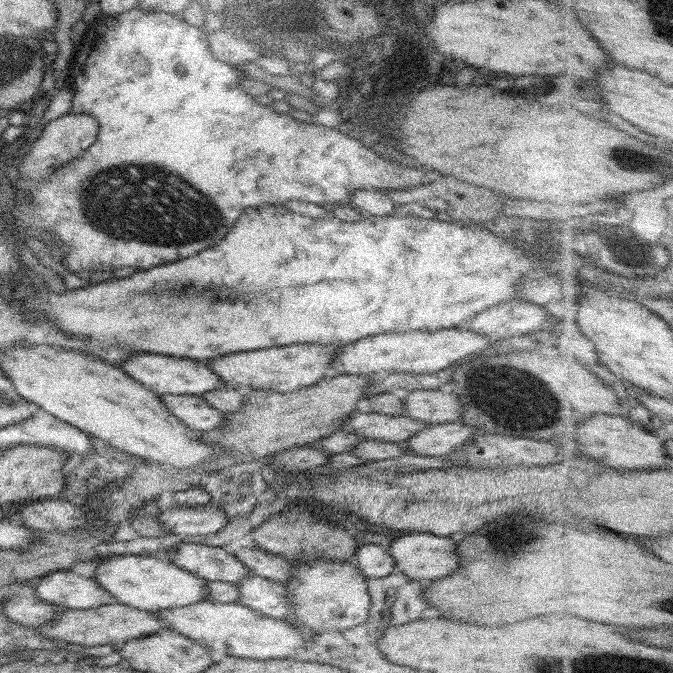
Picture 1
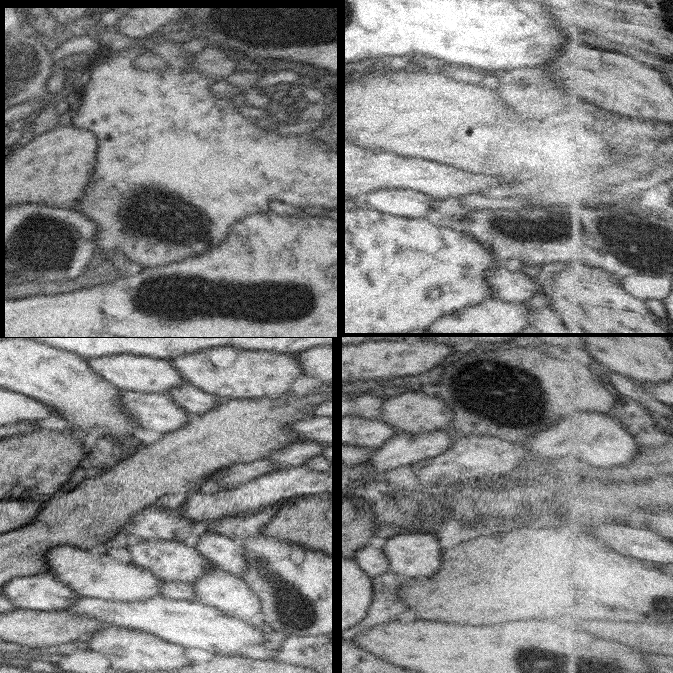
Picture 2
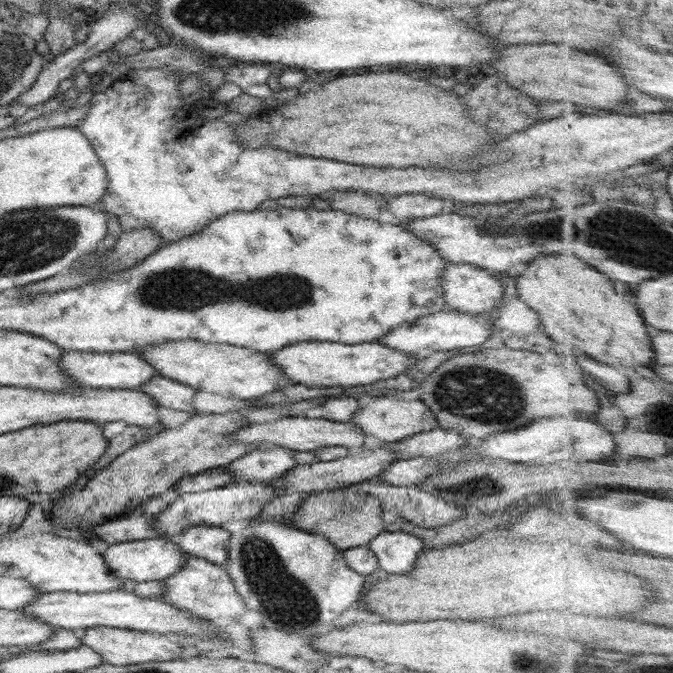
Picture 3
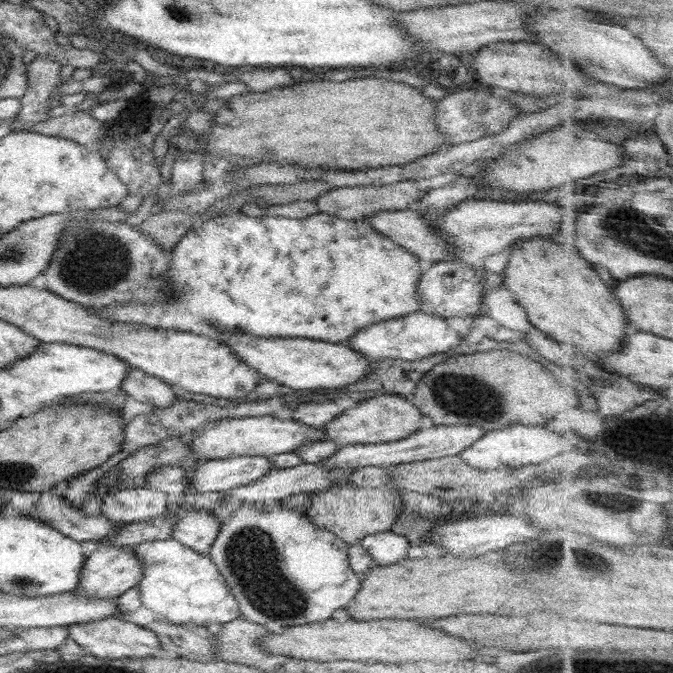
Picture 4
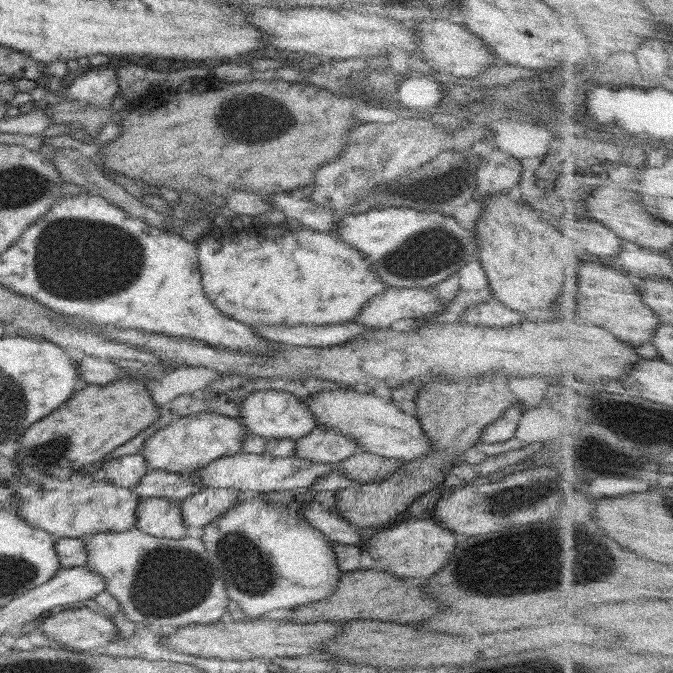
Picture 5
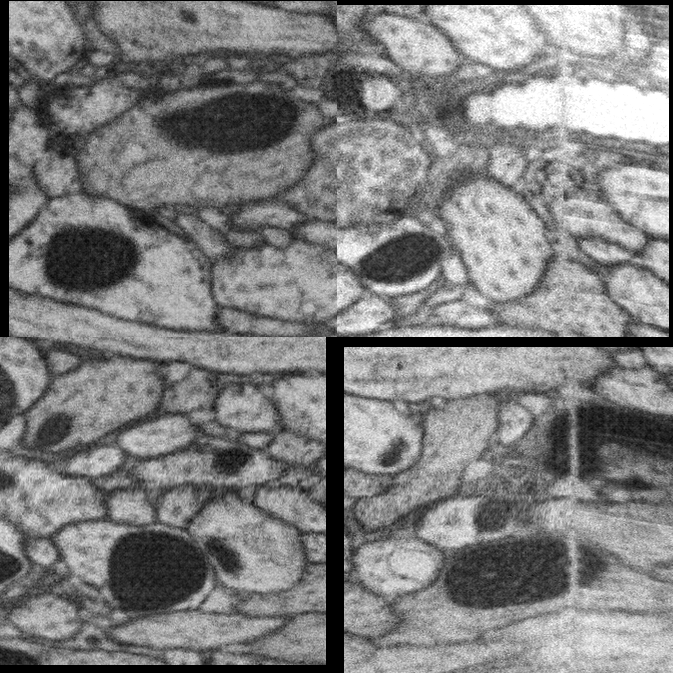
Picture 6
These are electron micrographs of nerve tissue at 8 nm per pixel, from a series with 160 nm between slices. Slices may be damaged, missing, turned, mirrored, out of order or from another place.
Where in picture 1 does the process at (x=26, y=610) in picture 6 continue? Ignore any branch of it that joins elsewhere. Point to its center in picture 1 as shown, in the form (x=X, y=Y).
(x=171, y=656)

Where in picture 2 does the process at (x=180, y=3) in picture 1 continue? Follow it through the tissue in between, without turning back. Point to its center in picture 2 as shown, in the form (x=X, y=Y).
(x=142, y=20)

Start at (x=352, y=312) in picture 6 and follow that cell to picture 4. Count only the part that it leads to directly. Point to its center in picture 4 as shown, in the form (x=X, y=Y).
(x=451, y=289)

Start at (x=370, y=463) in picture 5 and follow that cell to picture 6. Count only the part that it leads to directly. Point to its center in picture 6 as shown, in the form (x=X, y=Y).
(x=352, y=483)

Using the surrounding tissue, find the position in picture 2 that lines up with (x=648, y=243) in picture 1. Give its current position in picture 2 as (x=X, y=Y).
(x=656, y=239)

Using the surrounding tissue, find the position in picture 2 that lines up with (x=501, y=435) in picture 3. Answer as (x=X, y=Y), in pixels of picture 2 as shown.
(x=506, y=435)

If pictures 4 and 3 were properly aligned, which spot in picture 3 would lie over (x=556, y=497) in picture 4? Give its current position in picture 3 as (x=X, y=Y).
(x=556, y=497)

